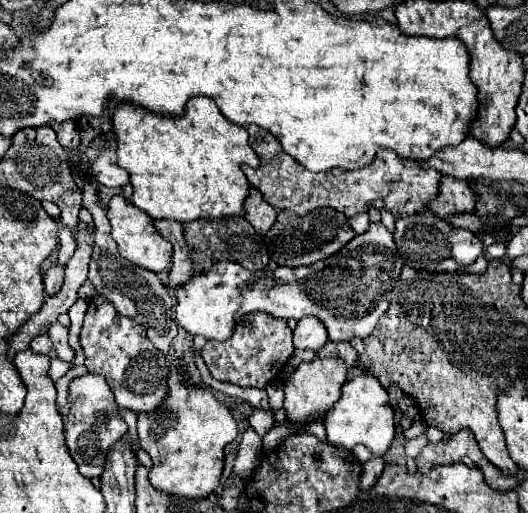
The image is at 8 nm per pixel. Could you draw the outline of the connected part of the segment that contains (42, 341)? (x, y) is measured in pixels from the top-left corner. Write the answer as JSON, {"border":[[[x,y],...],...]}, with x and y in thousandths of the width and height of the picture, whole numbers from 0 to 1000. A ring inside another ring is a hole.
{"border":[[[89,651],[70,655],[66,663],[59,663],[59,682],[63,682],[63,686],[70,686],[70,690],[93,690],[93,686],[100,686],[97,659],[93,659]]]}

